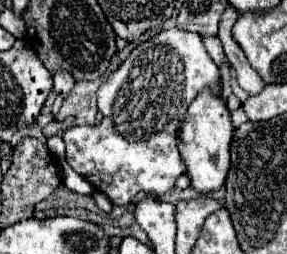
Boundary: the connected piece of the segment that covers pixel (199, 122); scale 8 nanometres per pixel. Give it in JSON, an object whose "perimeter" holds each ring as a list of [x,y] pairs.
{"perimeter":[[[207,90],[201,92],[189,106],[187,116],[179,128],[177,148],[185,164],[185,174],[191,180],[191,186],[201,194],[209,196],[225,184],[229,170],[229,144],[233,138],[233,124],[229,110],[221,98],[211,96]]]}

